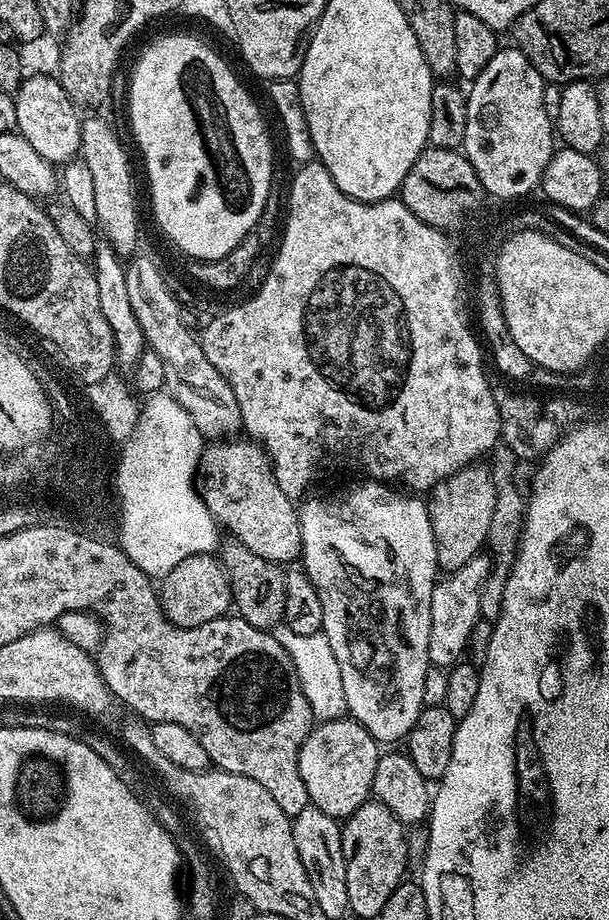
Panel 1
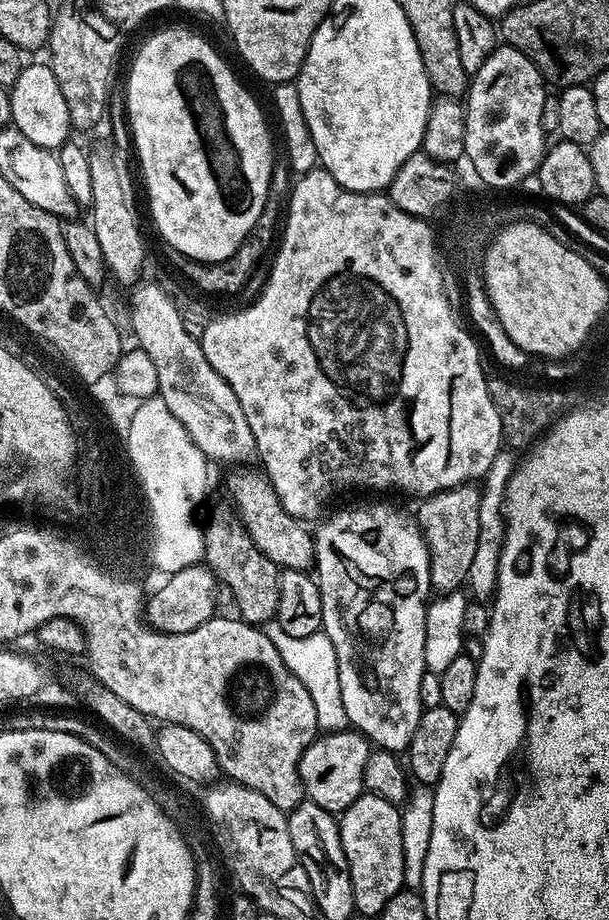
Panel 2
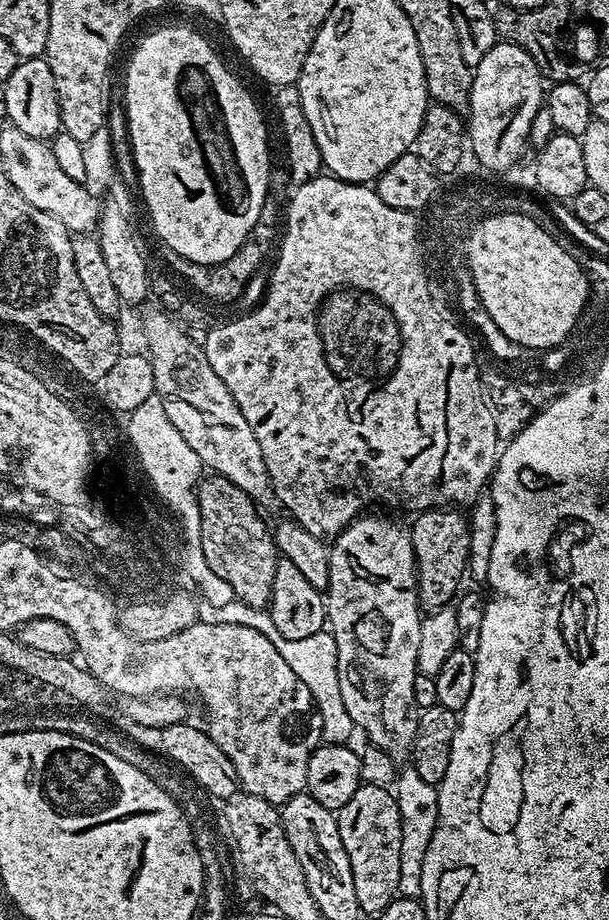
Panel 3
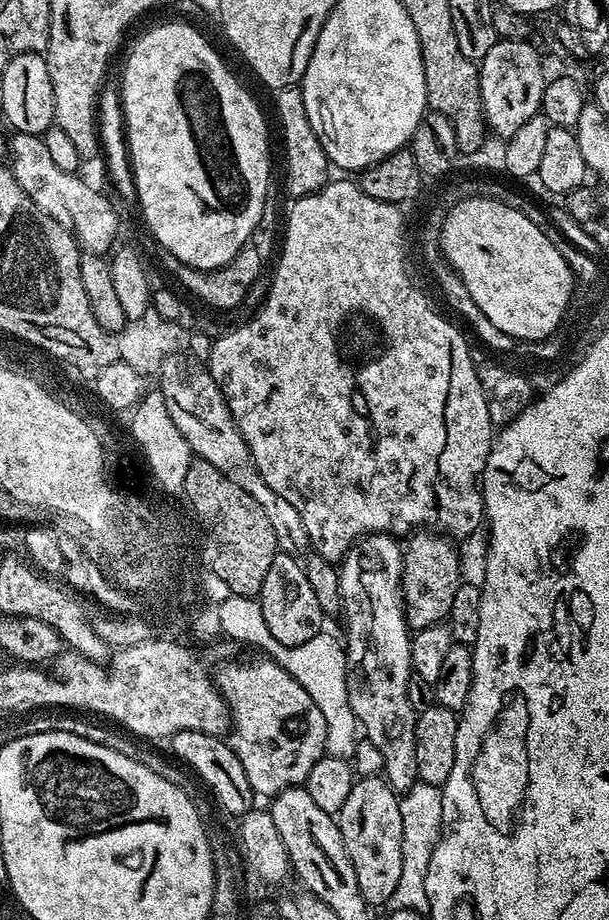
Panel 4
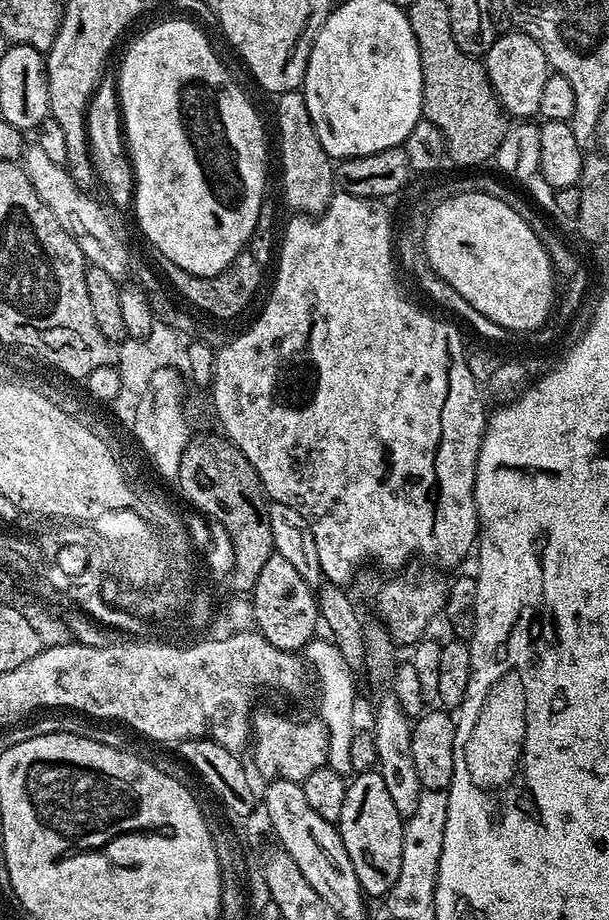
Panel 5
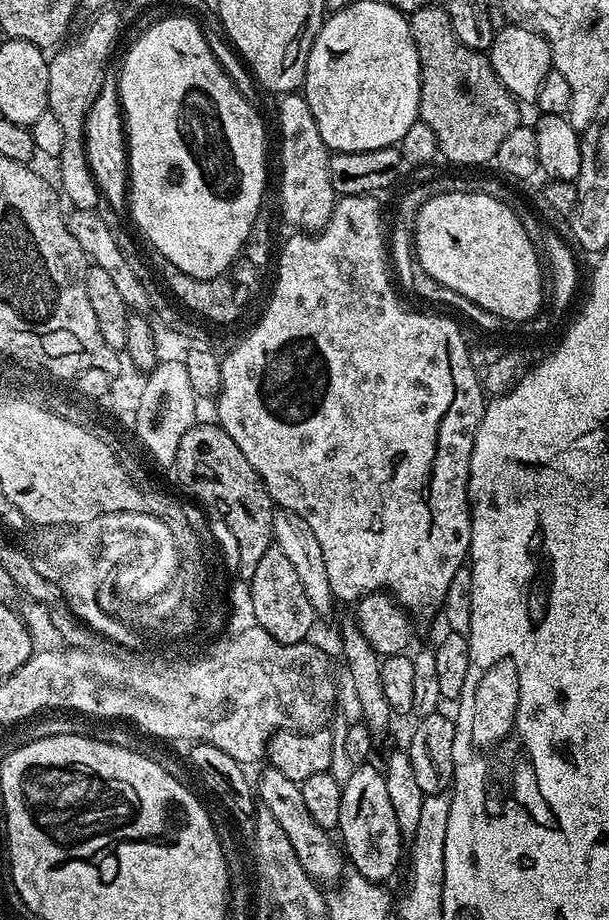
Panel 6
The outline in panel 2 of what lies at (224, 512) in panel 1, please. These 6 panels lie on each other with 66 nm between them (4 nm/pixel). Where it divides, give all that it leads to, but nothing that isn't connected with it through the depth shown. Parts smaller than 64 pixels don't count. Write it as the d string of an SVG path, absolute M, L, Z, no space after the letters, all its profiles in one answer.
M240 466L228 476L228 492L232 495L231 503L240 521L246 526L250 538L258 550L270 558L277 568L308 572L316 562L316 541L311 531L307 532L305 521L296 520L282 506L274 486L263 471L256 472L252 466Z

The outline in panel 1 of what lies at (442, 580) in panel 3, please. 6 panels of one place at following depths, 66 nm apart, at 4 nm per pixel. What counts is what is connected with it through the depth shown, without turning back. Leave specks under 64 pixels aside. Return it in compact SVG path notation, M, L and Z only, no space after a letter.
M487 463L468 464L462 470L450 474L442 482L433 486L426 496L430 522L434 526L434 542L436 543L436 562L445 573L458 570L470 562L470 558L481 555L482 549L488 543L488 531L494 513L495 484L492 469Z

